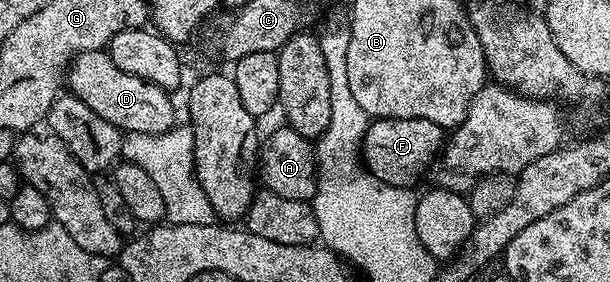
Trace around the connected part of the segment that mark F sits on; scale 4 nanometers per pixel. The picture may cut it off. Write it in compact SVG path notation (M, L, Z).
M372 119L364 134L362 162L371 175L378 177L378 181L382 181L386 185L394 185L395 187L411 188L413 186L412 182L423 171L425 174L431 168L445 142L445 128L439 127L434 121L426 121L425 119Z

